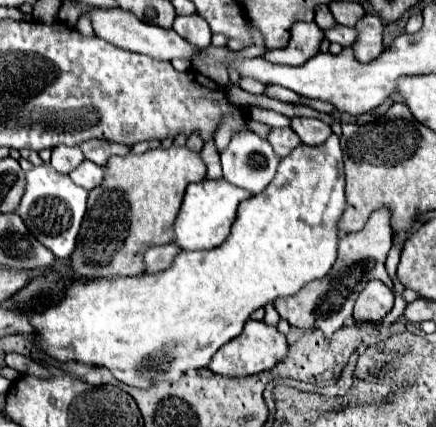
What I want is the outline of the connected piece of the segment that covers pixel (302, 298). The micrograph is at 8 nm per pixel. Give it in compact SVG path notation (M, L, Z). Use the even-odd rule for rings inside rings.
M385 207L377 209L361 231L347 233L345 237L341 237L339 257L327 277L323 277L321 281L307 283L299 293L291 297L279 297L275 301L275 309L283 319L287 319L295 327L319 327L325 333L325 337L331 337L351 317L357 295L365 289L365 285L371 279L379 279L385 285L393 287L385 271L385 259L391 249L393 235L395 231L391 227L391 211Z

